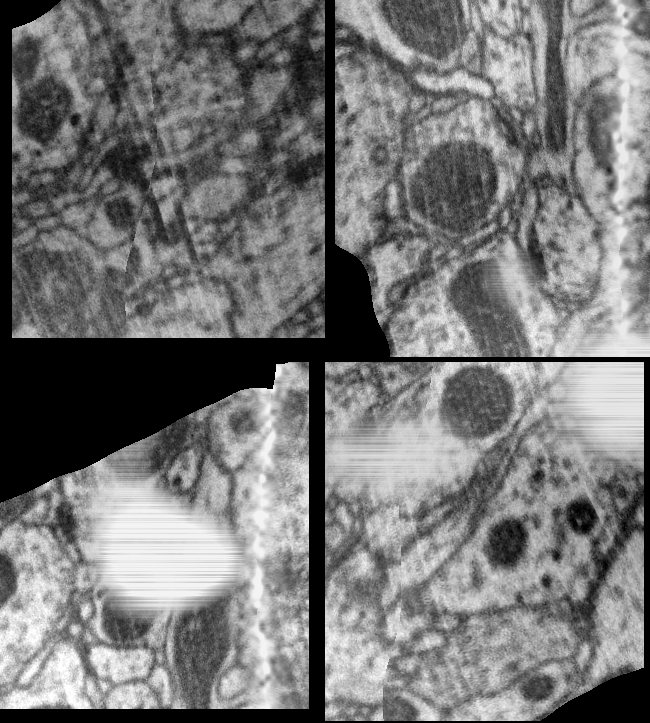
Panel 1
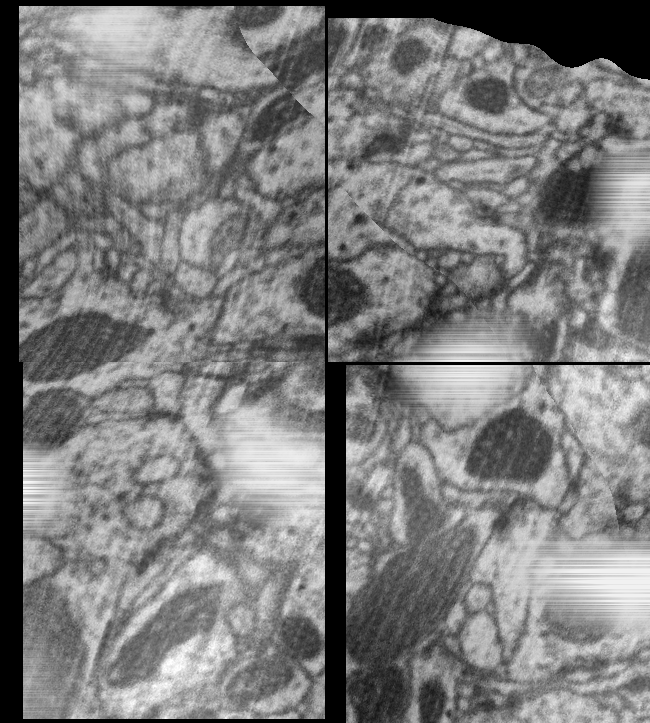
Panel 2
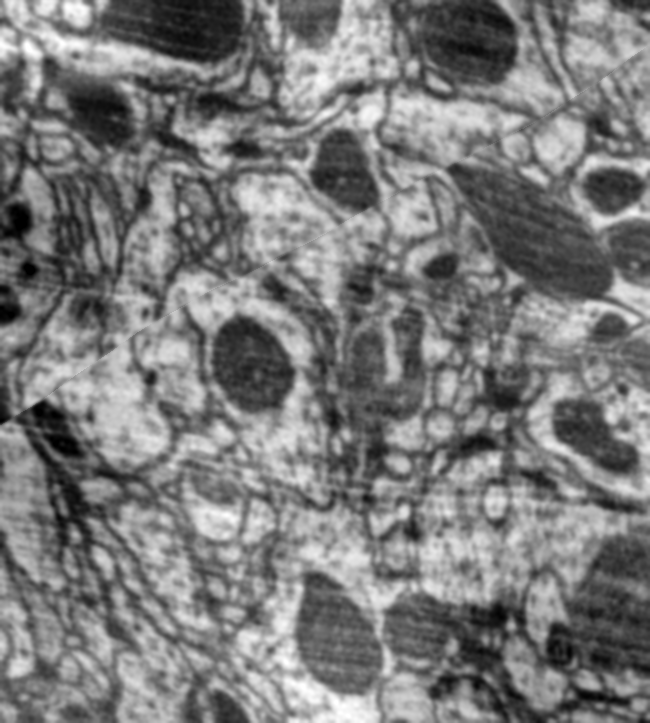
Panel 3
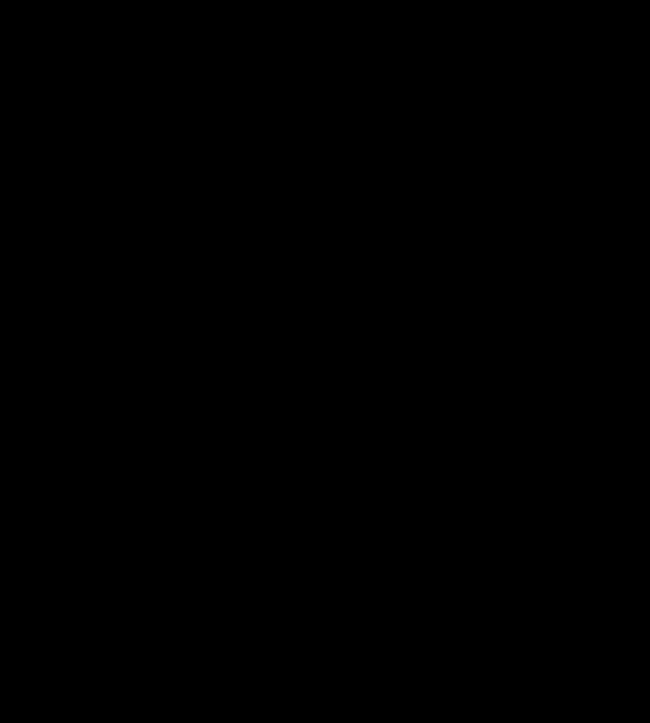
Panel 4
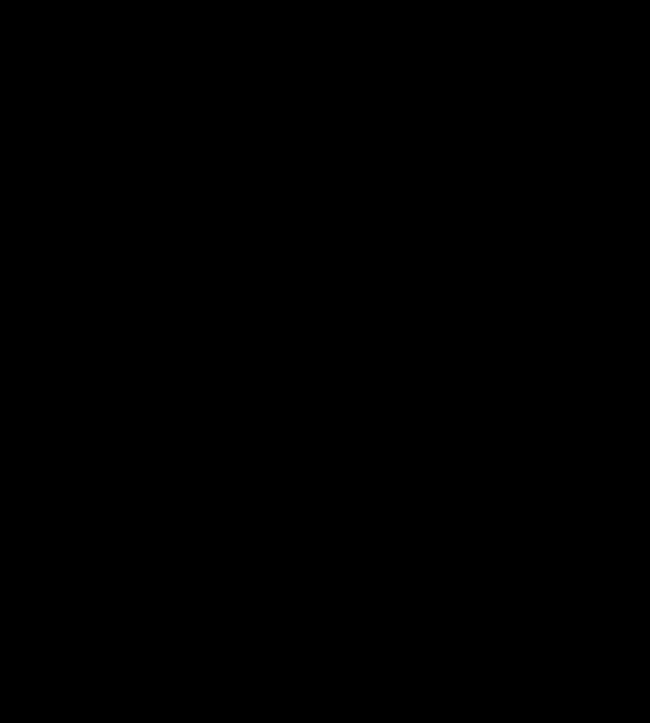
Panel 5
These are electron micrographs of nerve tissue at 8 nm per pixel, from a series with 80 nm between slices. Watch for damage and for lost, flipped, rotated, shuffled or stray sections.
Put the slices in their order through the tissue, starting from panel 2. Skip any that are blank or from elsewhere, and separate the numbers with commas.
2, 3, 1

